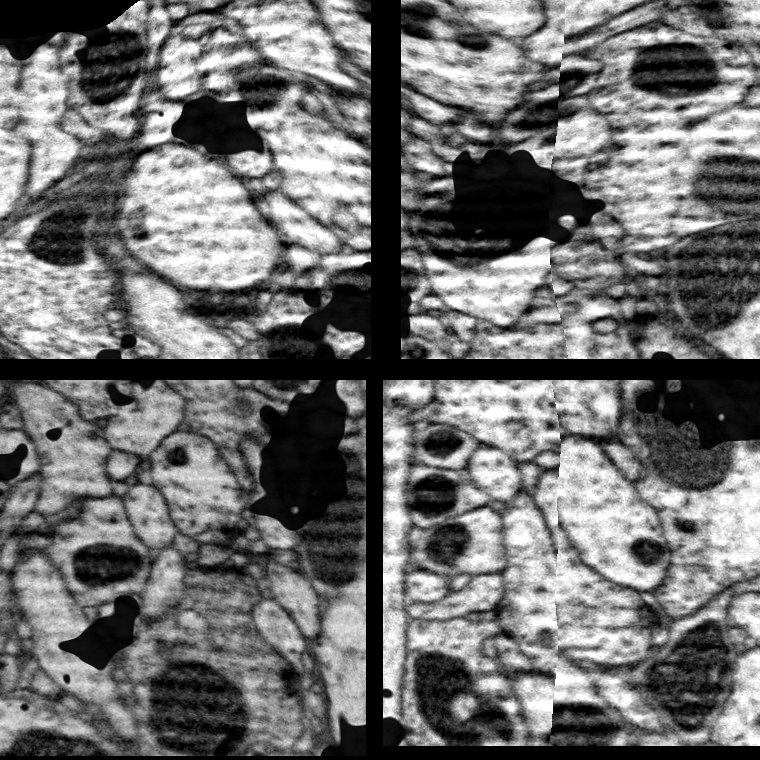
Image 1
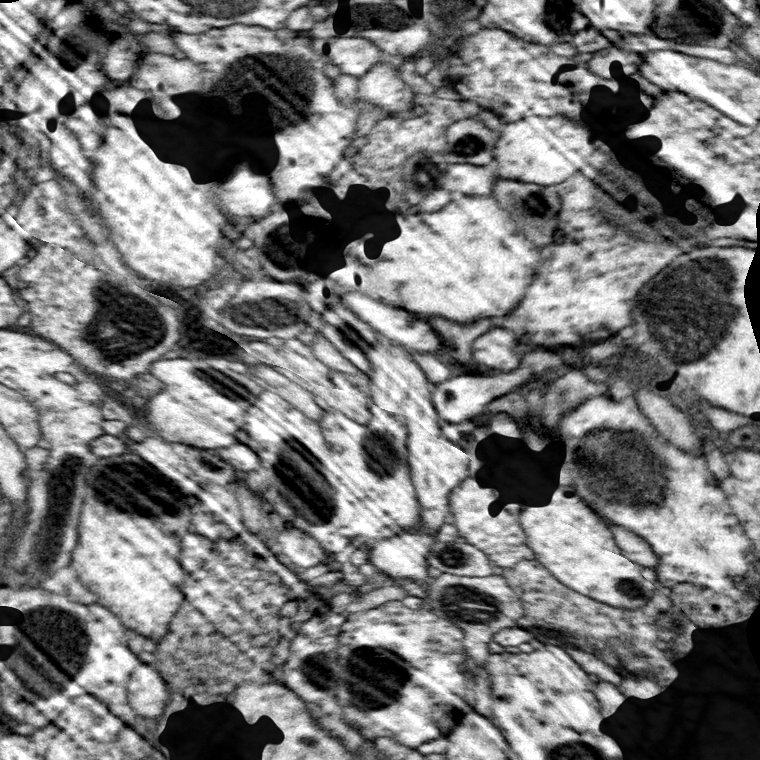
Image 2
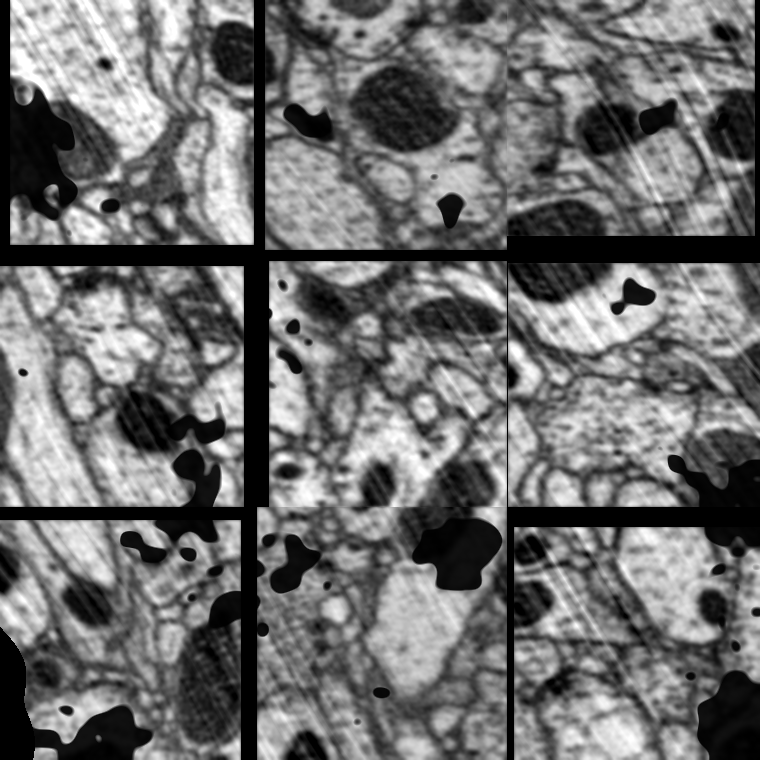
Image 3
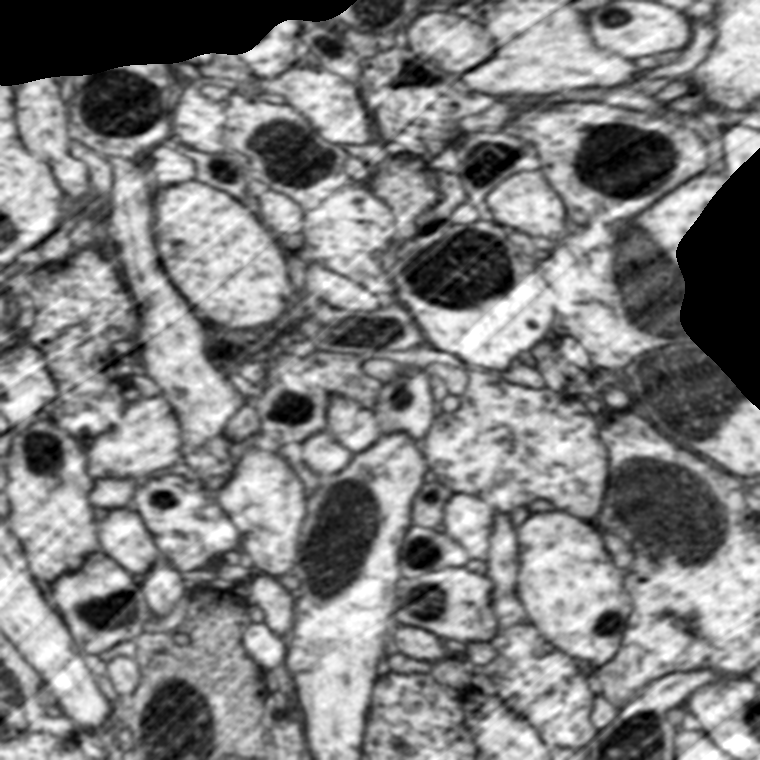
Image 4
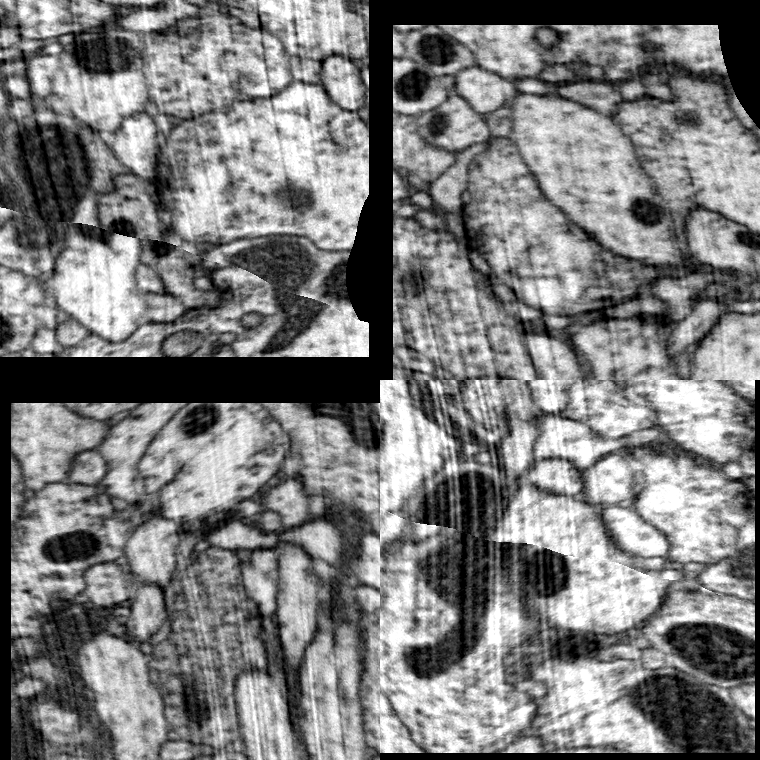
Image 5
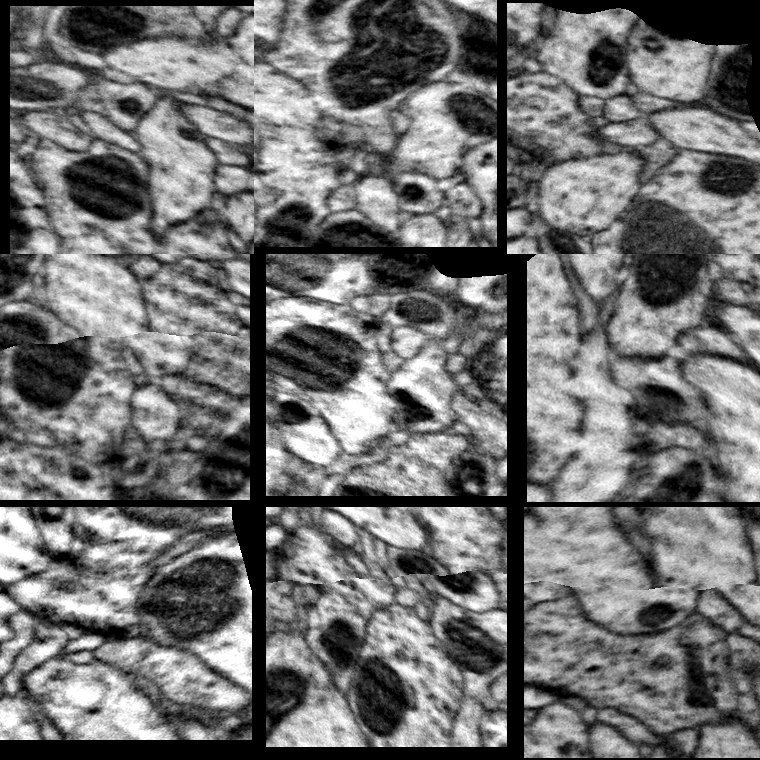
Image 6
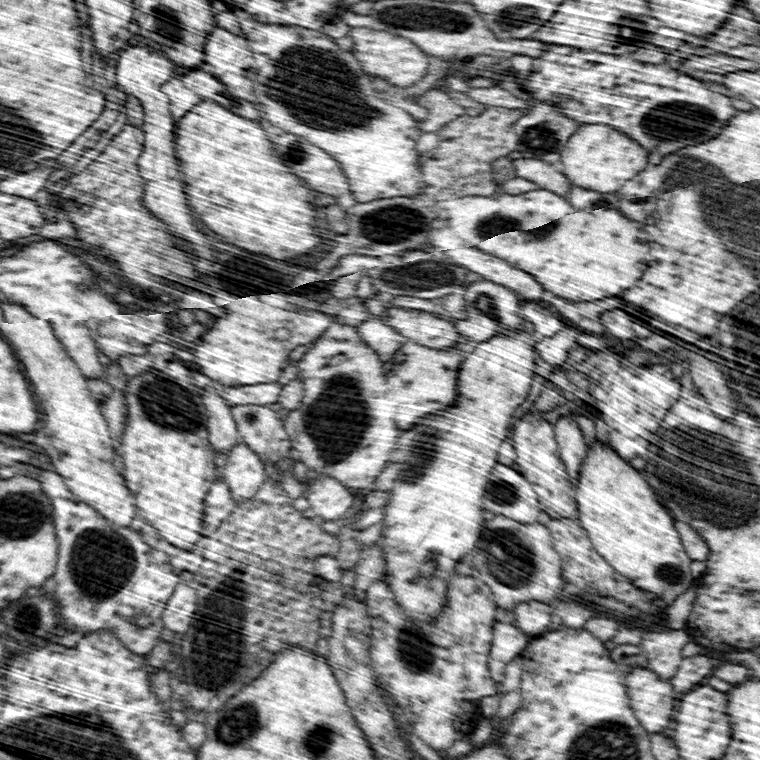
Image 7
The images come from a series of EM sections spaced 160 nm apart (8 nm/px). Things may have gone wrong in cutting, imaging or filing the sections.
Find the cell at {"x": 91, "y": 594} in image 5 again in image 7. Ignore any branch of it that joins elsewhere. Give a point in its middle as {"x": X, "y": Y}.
{"x": 180, "y": 609}

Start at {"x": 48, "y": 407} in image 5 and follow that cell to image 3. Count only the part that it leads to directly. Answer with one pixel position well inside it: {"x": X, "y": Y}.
{"x": 140, "y": 456}

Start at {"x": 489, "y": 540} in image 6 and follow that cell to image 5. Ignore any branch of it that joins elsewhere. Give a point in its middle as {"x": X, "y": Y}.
{"x": 484, "y": 91}

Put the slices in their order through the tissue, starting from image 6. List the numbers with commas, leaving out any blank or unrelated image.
6, 2, 7, 3, 4, 1, 5

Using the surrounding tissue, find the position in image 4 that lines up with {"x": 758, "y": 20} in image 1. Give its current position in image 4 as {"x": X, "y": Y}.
{"x": 729, "y": 115}

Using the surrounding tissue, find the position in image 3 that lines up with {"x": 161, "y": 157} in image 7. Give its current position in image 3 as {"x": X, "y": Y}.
{"x": 233, "y": 167}

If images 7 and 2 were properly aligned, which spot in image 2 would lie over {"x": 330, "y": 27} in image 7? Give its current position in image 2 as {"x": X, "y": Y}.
{"x": 283, "y": 39}

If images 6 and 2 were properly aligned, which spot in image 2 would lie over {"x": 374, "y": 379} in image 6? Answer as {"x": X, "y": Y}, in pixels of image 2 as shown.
{"x": 329, "y": 91}

